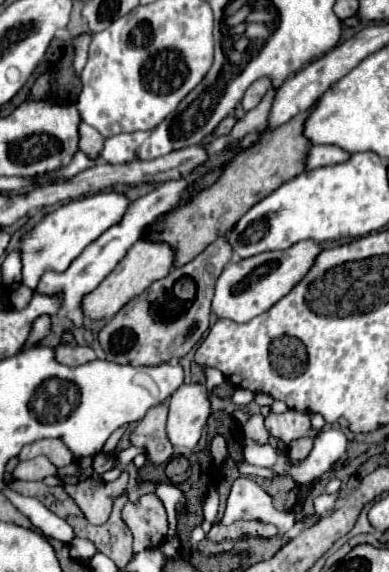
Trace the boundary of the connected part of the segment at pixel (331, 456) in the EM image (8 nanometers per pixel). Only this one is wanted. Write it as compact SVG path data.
M323 429L321 435L315 437L313 451L309 457L301 463L289 463L287 459L279 459L279 463L273 467L277 473L289 471L289 475L299 483L299 485L309 485L317 481L325 471L333 467L337 459L345 455L347 449L347 437L339 429Z

